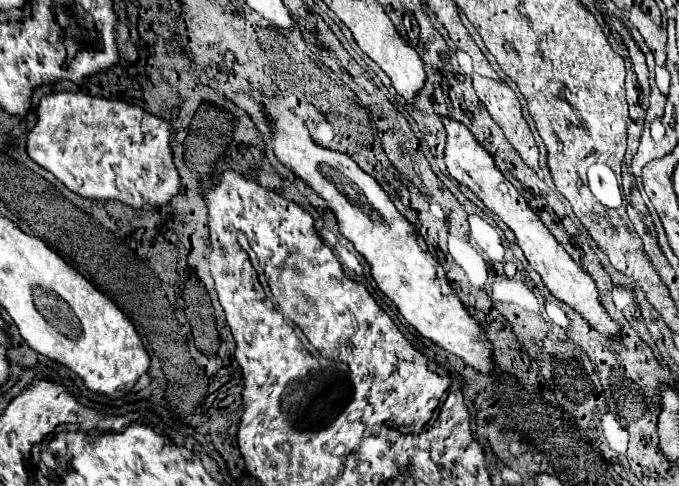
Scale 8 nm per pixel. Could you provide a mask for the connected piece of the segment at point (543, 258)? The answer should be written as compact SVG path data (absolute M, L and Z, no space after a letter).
M439 117L439 121L445 127L447 133L447 145L445 145L445 165L449 169L449 175L453 179L457 179L463 187L471 189L485 205L491 213L495 213L517 237L517 245L523 249L525 259L529 261L529 265L541 275L543 283L547 285L547 289L561 299L563 303L567 303L569 307L573 307L577 313L581 313L589 325L593 329L597 329L599 333L607 335L607 337L617 337L617 325L609 319L609 315L605 313L605 309L601 307L599 299L597 299L597 287L593 283L593 279L569 257L569 253L555 241L555 237L549 233L549 229L541 223L541 219L529 209L527 201L523 199L523 195L501 175L501 171L495 167L493 157L485 151L485 147L481 143L477 143L477 139L473 137L473 133L459 121L449 119L449 117Z

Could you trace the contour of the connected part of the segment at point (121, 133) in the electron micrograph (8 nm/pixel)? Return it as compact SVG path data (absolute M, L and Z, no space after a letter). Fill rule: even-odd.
M59 91L41 99L37 107L37 123L27 133L27 155L83 199L121 201L133 209L141 209L143 205L159 207L179 193L179 173L173 165L169 137L169 123L145 113L137 105L99 99L85 93Z

